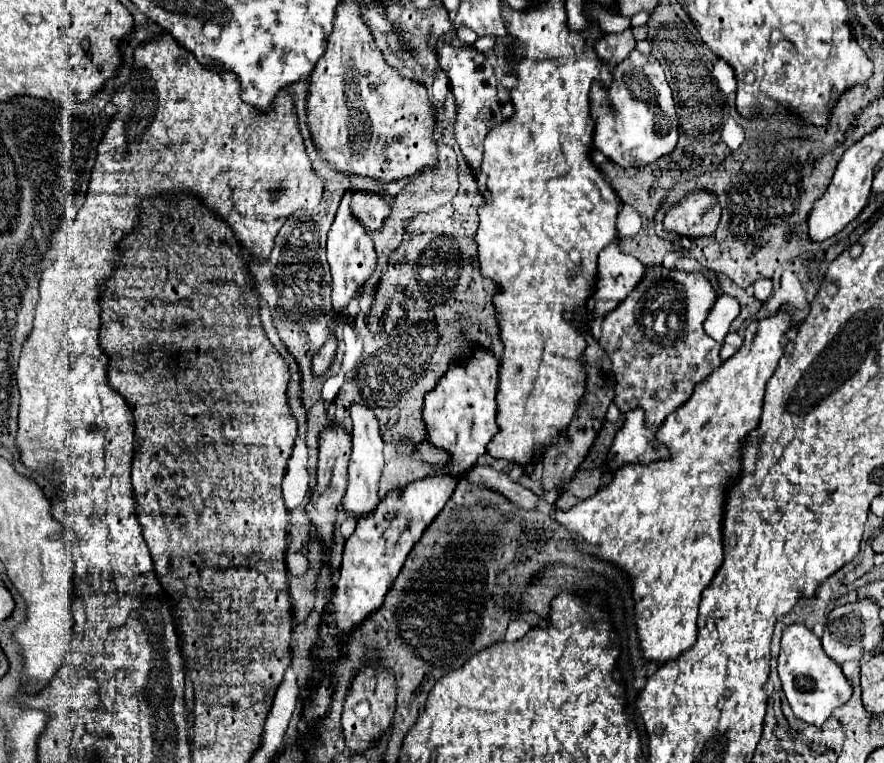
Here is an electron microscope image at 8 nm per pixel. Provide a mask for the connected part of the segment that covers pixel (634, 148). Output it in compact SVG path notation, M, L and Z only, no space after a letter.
M634 49L622 63L612 67L610 73L612 73L612 83L608 87L602 87L598 81L594 81L592 91L590 91L590 117L594 121L594 147L602 151L606 157L610 157L610 161L618 163L620 167L642 167L670 153L678 141L678 115L676 115L676 101L674 101L662 63L656 57L644 55L638 49Z

